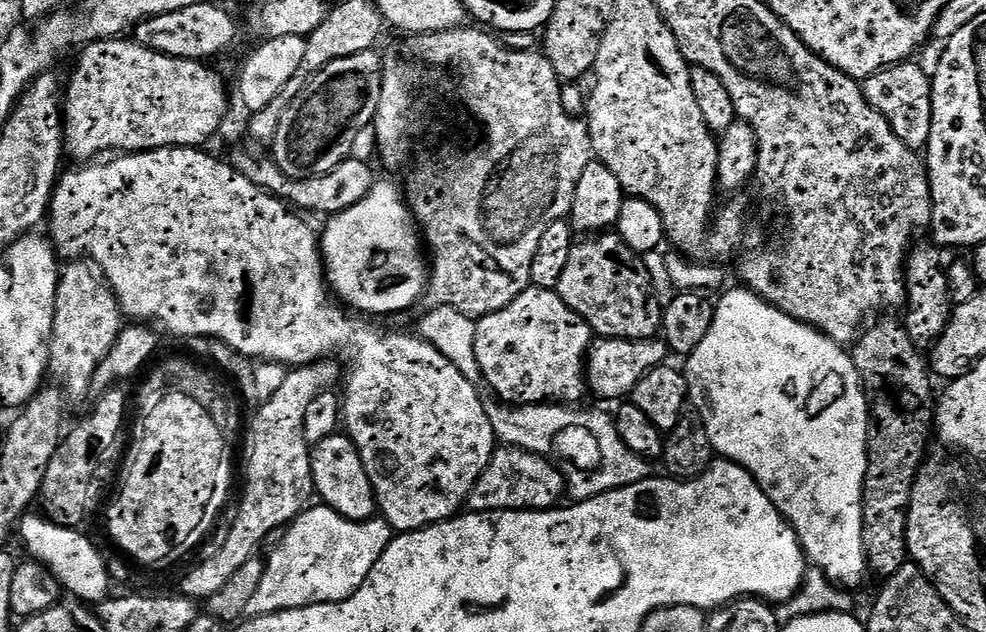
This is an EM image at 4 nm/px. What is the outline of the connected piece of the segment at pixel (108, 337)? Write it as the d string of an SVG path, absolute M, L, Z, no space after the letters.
M91 258L77 259L69 268L67 265L60 280L57 303L57 317L61 324L57 325L54 338L57 345L61 345L61 351L55 353L52 368L74 391L84 392L126 327L124 309L100 265Z

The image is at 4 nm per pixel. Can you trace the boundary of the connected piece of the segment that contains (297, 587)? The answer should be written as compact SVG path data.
M320 506L301 513L286 533L288 537L276 552L280 561L268 596L267 607L273 612L348 600L373 579L394 539L391 526L384 520L351 520L336 508Z

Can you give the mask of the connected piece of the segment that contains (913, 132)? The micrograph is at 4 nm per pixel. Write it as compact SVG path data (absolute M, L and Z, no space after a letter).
M916 62L891 64L881 72L863 81L864 96L892 124L893 130L913 146L924 146L933 139L934 121L932 119L933 77Z

